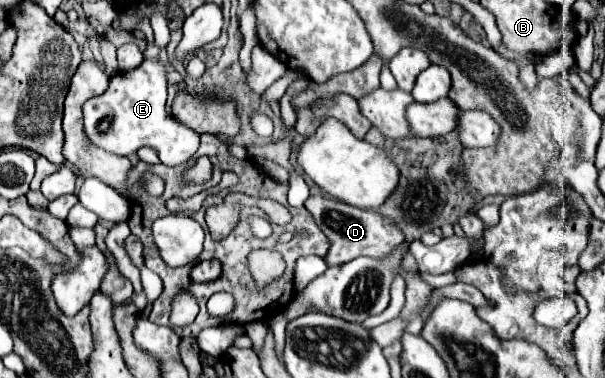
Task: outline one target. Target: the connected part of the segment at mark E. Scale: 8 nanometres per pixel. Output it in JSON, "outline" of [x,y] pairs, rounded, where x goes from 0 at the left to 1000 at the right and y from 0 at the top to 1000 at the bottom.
{"outline":[[[238,159],[215,196],[198,190],[182,212],[172,249],[139,275],[139,339],[149,376],[175,402],[212,413],[235,386],[261,397],[278,439],[304,434],[331,381],[331,360],[274,296],[274,185],[264,159]]]}

